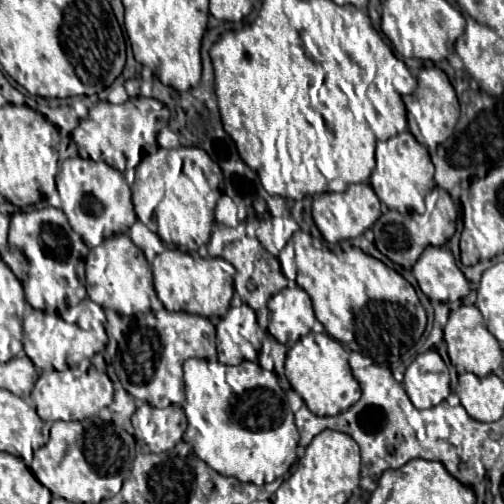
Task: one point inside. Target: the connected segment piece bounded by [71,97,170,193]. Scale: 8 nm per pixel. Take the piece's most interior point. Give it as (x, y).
(119, 131)

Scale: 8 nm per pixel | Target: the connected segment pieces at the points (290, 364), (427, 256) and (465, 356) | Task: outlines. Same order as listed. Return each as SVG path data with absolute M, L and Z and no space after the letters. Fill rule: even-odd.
M308 333L286 355L286 377L292 389L316 415L338 415L360 399L358 381L348 365L348 351L328 333Z
M426 247L412 273L432 301L452 303L470 293L470 281L458 269L452 251L444 247Z
M460 305L458 309L450 311L450 319L444 325L443 339L448 345L447 352L450 355L450 361L455 366L459 374L466 372L474 373L478 377L486 377L492 371L498 371L502 367L502 349L498 345L498 341L494 341L494 337L490 337L490 331L486 329L486 323L482 321L482 313L478 313L478 309L474 305Z

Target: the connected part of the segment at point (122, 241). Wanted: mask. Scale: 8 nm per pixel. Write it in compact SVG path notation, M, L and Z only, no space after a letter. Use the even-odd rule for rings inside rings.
M126 233L108 237L102 245L90 249L86 257L86 291L86 298L104 309L116 311L118 315L136 315L150 309L150 301L156 295L152 285L152 269L144 253Z

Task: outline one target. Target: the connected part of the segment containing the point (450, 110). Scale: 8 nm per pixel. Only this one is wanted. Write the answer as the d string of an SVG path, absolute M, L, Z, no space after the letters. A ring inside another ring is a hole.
M426 67L418 75L418 87L413 94L404 96L403 101L407 110L408 129L419 143L428 147L429 152L437 149L444 143L456 127L458 121L458 99L454 87L450 85L448 75L438 67Z

